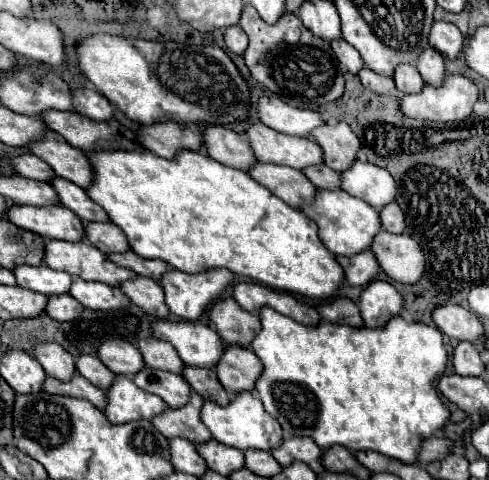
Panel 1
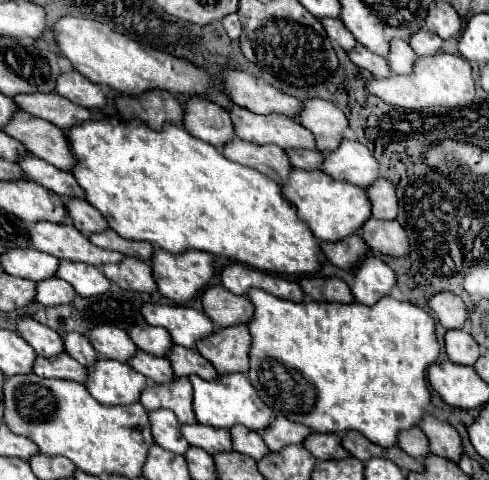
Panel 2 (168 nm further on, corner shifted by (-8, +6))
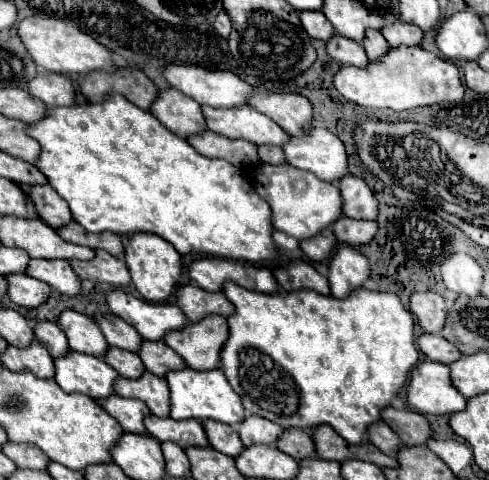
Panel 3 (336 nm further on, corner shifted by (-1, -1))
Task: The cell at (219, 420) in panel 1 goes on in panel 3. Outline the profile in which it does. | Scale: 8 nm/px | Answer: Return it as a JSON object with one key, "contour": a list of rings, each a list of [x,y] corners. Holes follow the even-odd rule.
{"contour":[[[183,368],[183,370],[173,370],[165,374],[165,380],[169,384],[169,416],[173,420],[185,420],[185,418],[195,418],[195,420],[219,420],[225,424],[239,424],[245,418],[245,410],[241,406],[241,398],[233,392],[231,384],[225,380],[225,374],[219,368],[213,370],[193,370],[193,368]]]}

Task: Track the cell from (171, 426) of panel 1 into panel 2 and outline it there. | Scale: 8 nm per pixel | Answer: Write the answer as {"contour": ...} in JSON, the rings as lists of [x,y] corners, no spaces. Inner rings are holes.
{"contour":[[[176,377],[172,385],[150,385],[142,397],[140,403],[146,407],[146,411],[152,409],[172,409],[180,423],[198,423],[192,409],[192,383],[188,377]]]}

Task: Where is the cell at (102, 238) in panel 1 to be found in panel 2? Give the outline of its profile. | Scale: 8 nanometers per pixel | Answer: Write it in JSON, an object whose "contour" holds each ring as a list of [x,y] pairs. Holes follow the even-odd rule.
{"contour":[[[70,199],[66,203],[66,209],[68,209],[68,215],[72,217],[74,227],[80,233],[92,235],[92,233],[108,231],[108,225],[106,225],[104,217],[100,217],[100,213],[96,213],[96,209],[92,209],[92,205],[88,205],[88,201]]]}

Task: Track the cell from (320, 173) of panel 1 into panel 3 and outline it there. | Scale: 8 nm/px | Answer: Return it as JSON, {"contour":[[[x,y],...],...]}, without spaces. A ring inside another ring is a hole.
{"contour":[[[261,144],[261,146],[257,146],[257,154],[259,154],[261,162],[267,162],[267,164],[285,164],[285,154],[283,154],[281,146]]]}

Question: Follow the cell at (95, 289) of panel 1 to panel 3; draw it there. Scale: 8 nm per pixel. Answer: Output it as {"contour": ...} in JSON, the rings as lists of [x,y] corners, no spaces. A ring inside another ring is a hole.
{"contour":[[[29,260],[29,268],[25,270],[31,278],[37,278],[61,294],[75,296],[81,290],[81,282],[77,274],[71,270],[69,262],[65,260]]]}

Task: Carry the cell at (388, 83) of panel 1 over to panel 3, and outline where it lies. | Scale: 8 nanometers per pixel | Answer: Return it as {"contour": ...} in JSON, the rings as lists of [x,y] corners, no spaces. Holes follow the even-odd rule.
{"contour":[[[333,34],[333,40],[327,42],[327,54],[337,64],[351,64],[357,68],[365,68],[369,64],[363,46],[341,36],[341,34]]]}

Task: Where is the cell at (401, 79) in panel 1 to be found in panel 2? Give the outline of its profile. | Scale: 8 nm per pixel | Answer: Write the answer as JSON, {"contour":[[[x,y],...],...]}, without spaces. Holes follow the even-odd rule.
{"contour":[[[394,39],[390,45],[390,55],[386,57],[392,73],[396,75],[404,75],[404,73],[412,73],[412,65],[416,61],[416,53],[412,53],[412,47],[406,41]]]}

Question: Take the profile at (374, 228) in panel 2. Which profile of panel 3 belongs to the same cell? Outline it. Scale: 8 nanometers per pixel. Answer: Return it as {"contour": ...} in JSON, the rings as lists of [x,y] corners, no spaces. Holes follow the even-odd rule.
{"contour":[[[341,216],[333,222],[333,234],[337,236],[339,244],[359,246],[371,242],[371,238],[377,234],[377,224],[373,220],[353,220]]]}

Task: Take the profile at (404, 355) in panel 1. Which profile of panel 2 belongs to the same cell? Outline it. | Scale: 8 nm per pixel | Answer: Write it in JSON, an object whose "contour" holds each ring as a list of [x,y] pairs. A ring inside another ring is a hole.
{"contour":[[[250,289],[248,299],[254,303],[254,319],[250,321],[250,335],[252,335],[252,349],[250,349],[250,381],[256,387],[260,399],[276,411],[276,415],[282,415],[290,421],[302,423],[310,427],[312,431],[318,433],[346,433],[346,431],[360,431],[364,437],[368,437],[372,443],[380,447],[394,447],[398,445],[398,433],[406,431],[410,427],[418,427],[420,419],[424,419],[428,405],[432,403],[428,381],[426,381],[426,369],[438,359],[440,355],[440,343],[436,339],[436,321],[420,307],[412,303],[402,303],[392,297],[382,297],[376,305],[368,307],[362,303],[350,303],[350,305],[340,305],[340,303],[292,303],[284,299],[276,299],[274,295],[268,295],[266,291],[260,289]]]}

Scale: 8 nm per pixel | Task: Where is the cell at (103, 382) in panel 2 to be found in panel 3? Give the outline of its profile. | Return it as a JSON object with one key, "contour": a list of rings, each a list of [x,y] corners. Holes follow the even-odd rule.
{"contour":[[[69,352],[55,362],[55,382],[65,392],[81,392],[93,400],[101,400],[113,394],[113,382],[119,376],[103,358]]]}

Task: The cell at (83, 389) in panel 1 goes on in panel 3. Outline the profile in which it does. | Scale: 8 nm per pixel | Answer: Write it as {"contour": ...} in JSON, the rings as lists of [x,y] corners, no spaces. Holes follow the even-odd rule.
{"contour":[[[33,340],[33,344],[25,346],[25,348],[7,344],[5,352],[1,354],[1,362],[13,372],[27,368],[35,376],[53,378],[53,358],[41,344],[37,344],[37,340]]]}

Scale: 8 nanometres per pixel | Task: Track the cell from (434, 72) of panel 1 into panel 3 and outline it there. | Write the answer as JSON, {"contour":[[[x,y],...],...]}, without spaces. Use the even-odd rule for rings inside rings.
{"contour":[[[399,18],[393,24],[381,28],[381,34],[385,36],[385,40],[391,46],[401,46],[401,44],[405,44],[405,46],[417,46],[417,44],[421,44],[421,38],[423,38],[421,28],[417,28],[415,24],[401,22]]]}

